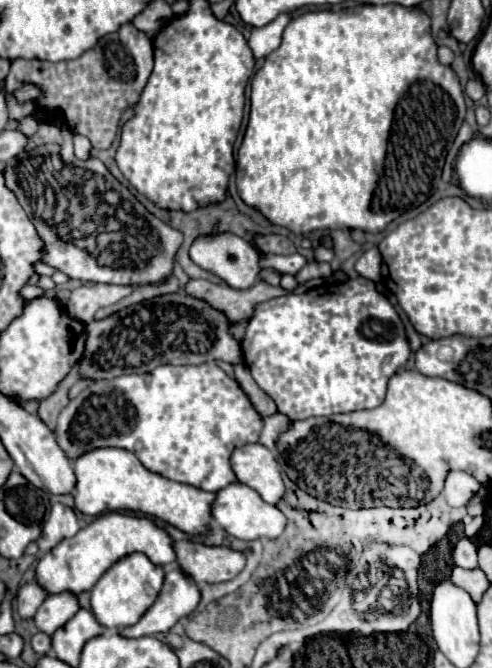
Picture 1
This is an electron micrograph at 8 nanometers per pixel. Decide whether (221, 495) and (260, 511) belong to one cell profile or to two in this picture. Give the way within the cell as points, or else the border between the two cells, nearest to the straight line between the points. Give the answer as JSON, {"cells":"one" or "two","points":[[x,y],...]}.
{"cells":"one","points":[[228,498],[233,510]]}

